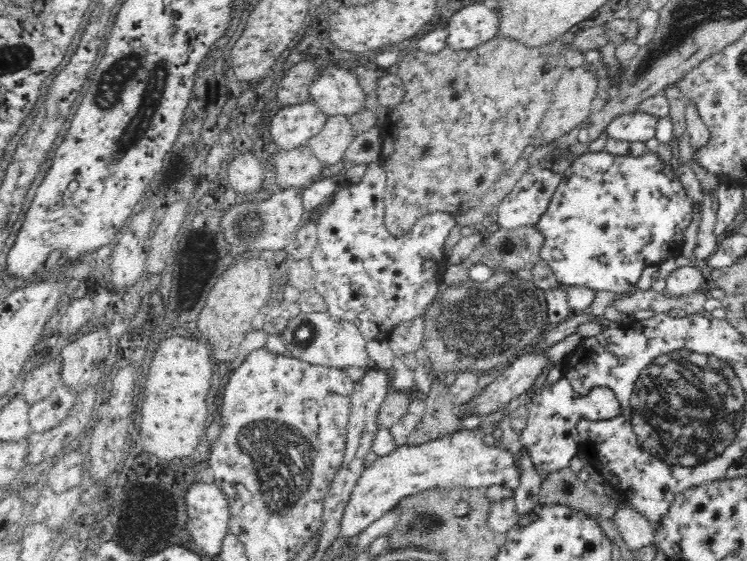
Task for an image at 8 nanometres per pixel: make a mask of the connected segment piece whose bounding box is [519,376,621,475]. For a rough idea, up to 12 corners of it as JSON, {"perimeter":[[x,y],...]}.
{"perimeter":[[562,376],[531,398],[524,450],[541,475],[578,454],[581,419],[620,414],[614,391]]}

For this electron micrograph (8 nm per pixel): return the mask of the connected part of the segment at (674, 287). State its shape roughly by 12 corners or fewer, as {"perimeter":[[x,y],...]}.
{"perimeter":[[682,266],[665,279],[665,295],[682,298],[703,290],[707,270]]}

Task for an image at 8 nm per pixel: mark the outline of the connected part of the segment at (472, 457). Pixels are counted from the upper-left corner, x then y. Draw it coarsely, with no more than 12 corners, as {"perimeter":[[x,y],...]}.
{"perimeter":[[487,424],[399,446],[365,468],[340,520],[353,541],[427,489],[520,480]]}

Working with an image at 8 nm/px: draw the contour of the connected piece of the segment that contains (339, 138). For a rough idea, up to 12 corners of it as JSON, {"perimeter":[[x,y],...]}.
{"perimeter":[[327,117],[306,144],[324,164],[337,164],[354,134],[348,117]]}

